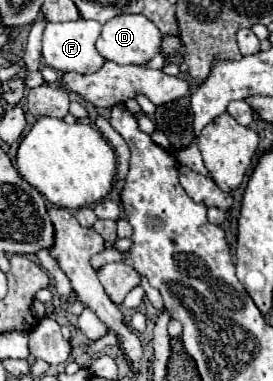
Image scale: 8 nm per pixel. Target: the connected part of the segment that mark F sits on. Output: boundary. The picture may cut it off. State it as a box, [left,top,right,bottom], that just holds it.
[42,20,106,74]

